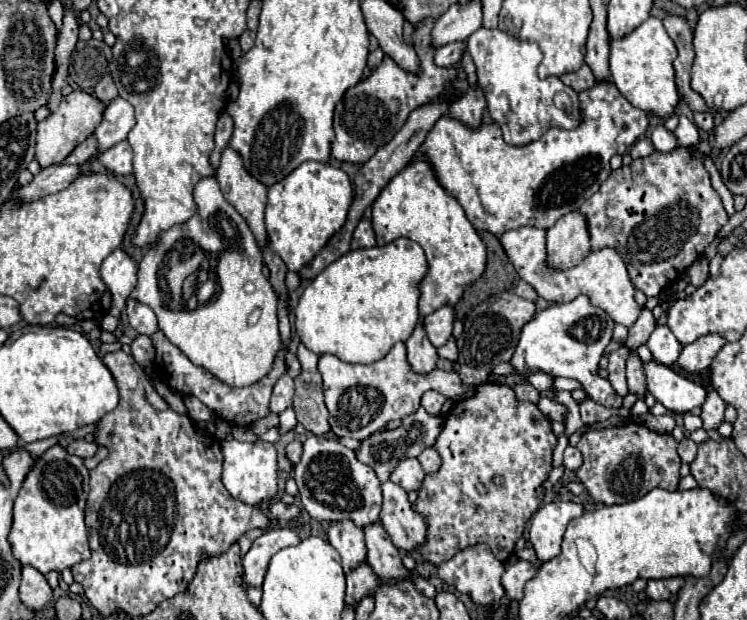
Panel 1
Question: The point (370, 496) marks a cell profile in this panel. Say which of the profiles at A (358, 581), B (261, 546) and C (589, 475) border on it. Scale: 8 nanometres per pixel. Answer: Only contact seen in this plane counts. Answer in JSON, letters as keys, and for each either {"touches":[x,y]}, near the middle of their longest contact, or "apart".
{"A":"apart","B":"apart","C":"apart"}

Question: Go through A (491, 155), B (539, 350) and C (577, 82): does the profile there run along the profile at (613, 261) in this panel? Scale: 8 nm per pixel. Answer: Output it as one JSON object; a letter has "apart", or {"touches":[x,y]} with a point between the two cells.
{"A":{"touches":[521,226]},"B":{"touches":[591,305]},"C":"apart"}

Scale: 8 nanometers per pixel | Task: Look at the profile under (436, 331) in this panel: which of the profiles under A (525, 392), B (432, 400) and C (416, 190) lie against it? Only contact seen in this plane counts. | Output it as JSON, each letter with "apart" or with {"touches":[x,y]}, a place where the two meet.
{"A":"apart","B":"apart","C":{"touches":[438,309]}}

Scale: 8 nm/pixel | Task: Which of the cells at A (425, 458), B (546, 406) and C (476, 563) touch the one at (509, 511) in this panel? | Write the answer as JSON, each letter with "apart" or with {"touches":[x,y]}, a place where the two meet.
{"A":{"touches":[440,458]},"B":{"touches":[543,413]},"C":{"touches":[473,545]}}

